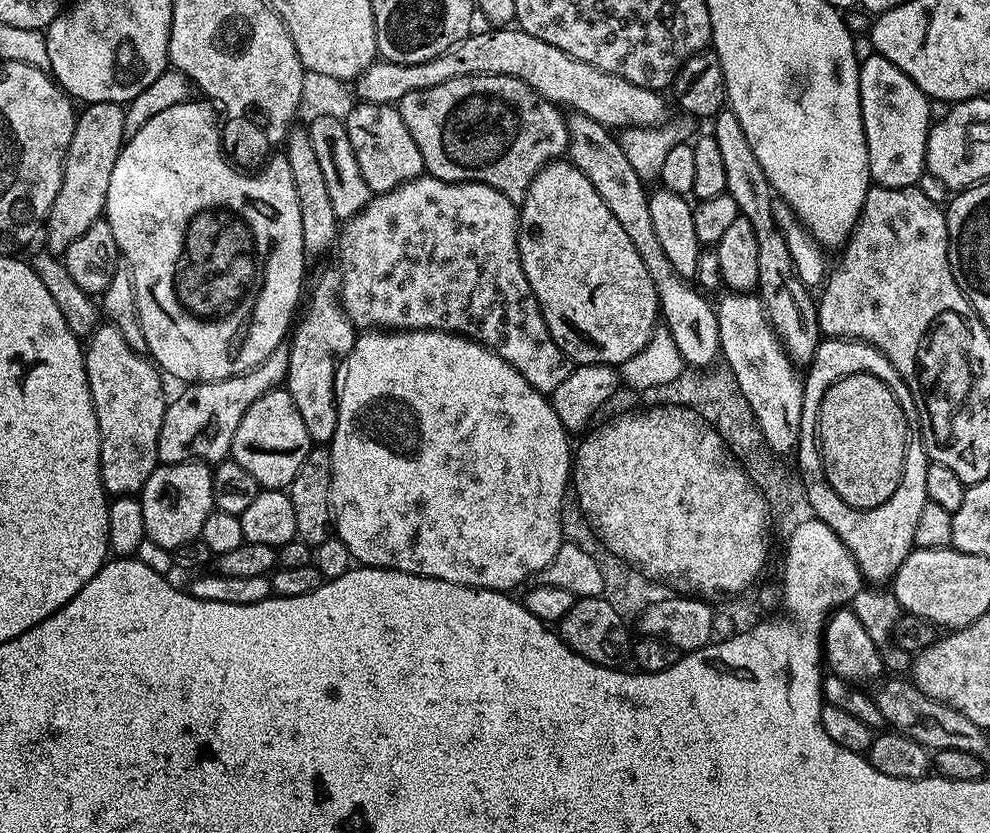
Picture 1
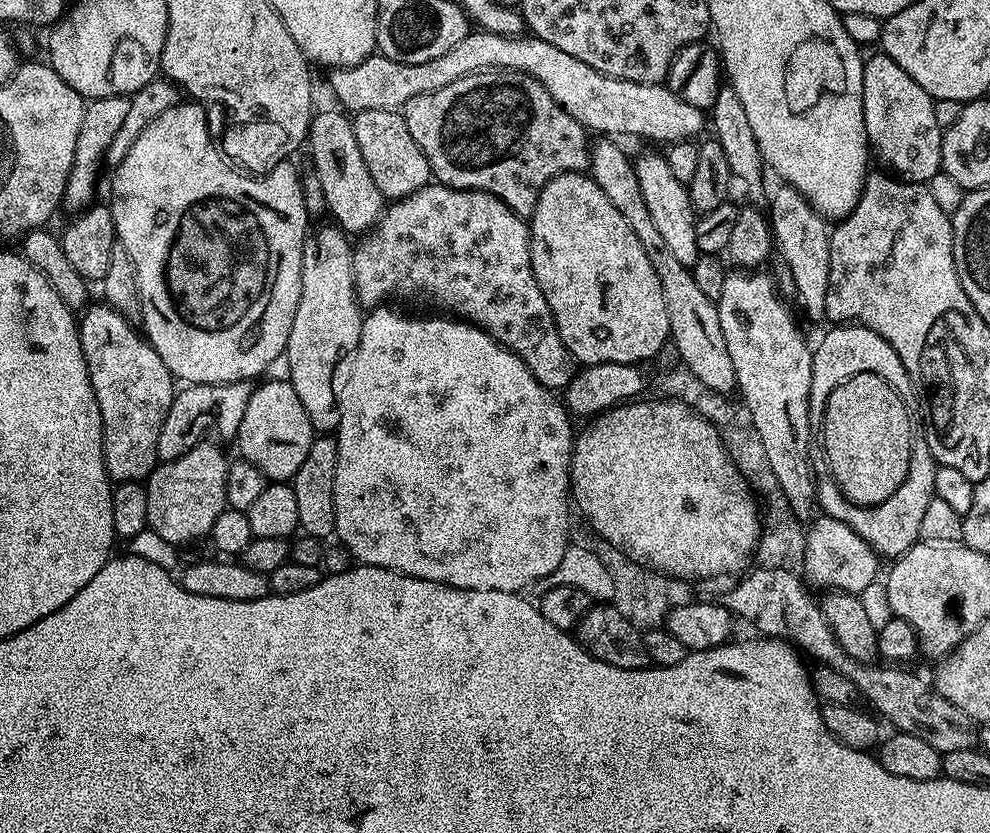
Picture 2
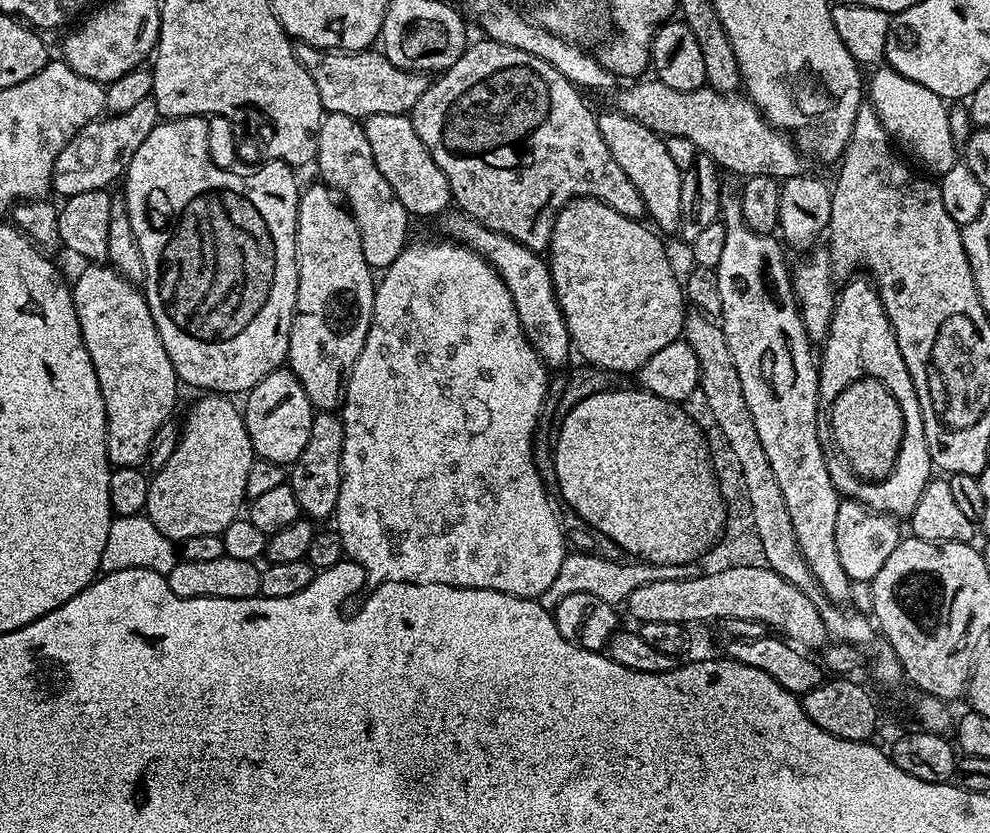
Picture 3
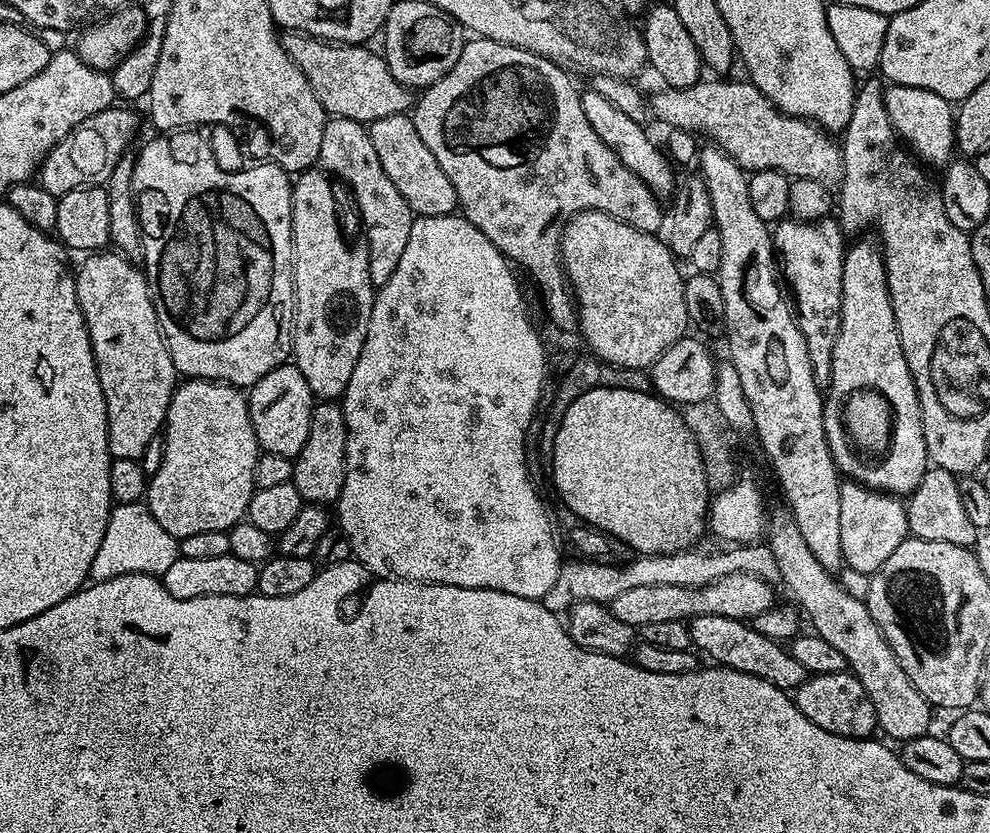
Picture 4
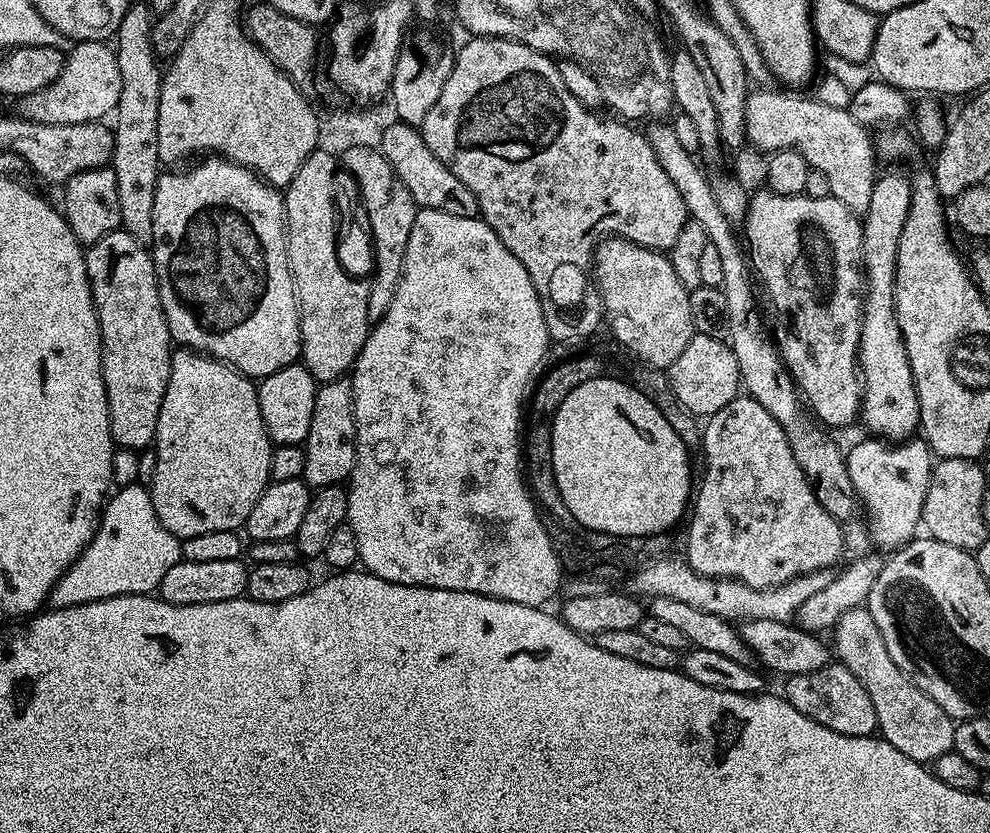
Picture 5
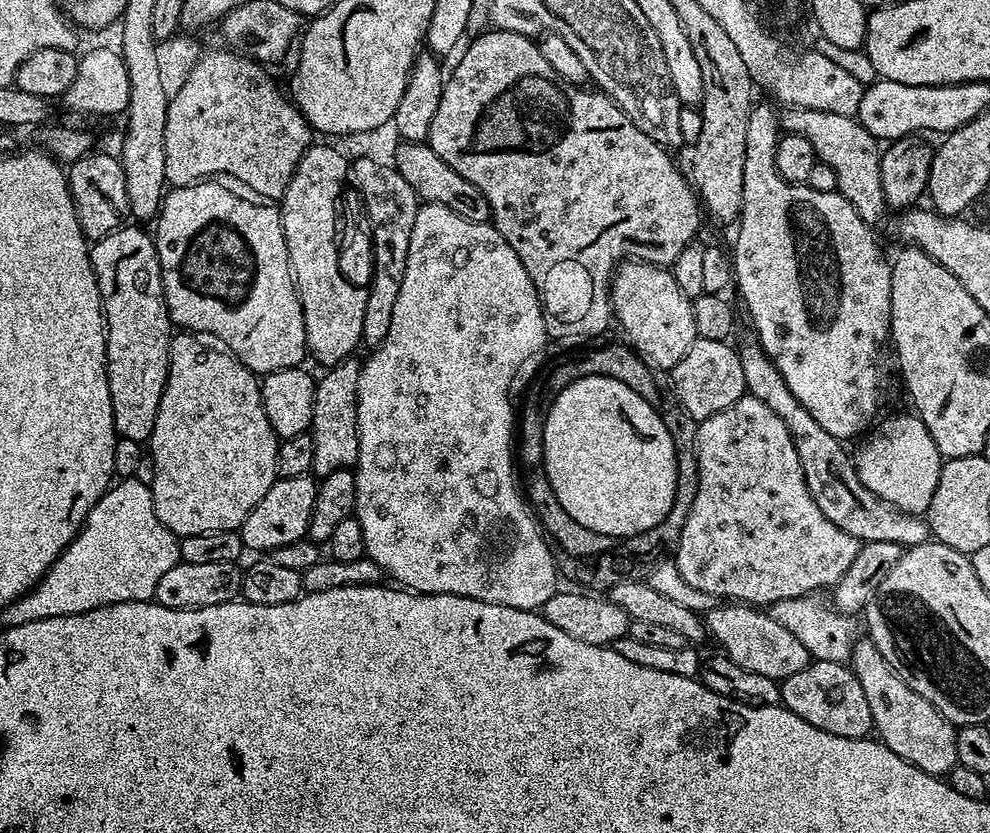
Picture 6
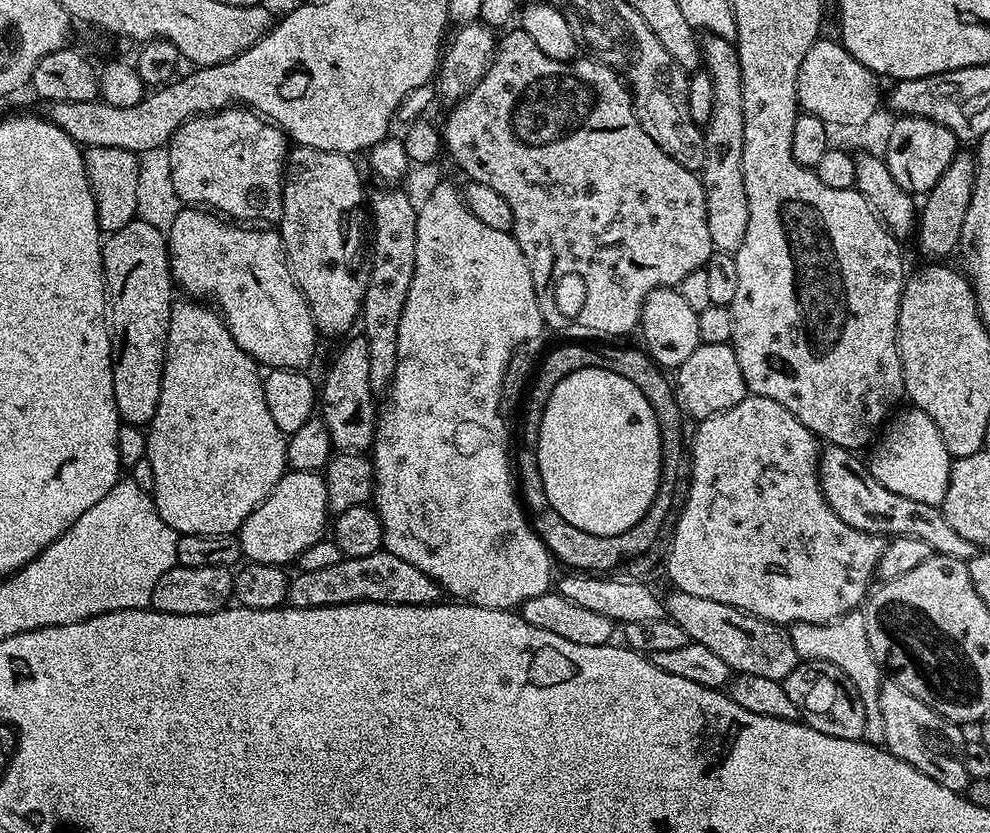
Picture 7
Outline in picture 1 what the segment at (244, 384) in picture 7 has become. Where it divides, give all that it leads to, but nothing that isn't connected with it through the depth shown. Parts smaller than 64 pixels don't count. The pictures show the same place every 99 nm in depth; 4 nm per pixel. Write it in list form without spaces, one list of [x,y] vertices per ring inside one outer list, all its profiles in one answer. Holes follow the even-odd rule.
[[[199,460],[183,464],[160,464],[138,494],[142,506],[144,535],[158,546],[179,550],[184,544],[199,541],[202,522],[214,510],[212,502],[212,468]]]

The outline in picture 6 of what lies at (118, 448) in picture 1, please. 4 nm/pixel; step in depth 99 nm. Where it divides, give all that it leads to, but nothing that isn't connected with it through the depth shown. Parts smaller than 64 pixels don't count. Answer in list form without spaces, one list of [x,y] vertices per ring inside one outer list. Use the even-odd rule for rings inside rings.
[[[128,227],[115,228],[113,232],[106,234],[106,238],[95,241],[90,251],[92,269],[96,275],[100,302],[104,310],[108,389],[116,435],[126,440],[148,442],[152,439],[154,418],[158,418],[158,402],[162,402],[162,394],[166,386],[168,348],[172,345],[174,325],[168,318],[168,307],[164,301],[162,274],[153,233]]]

